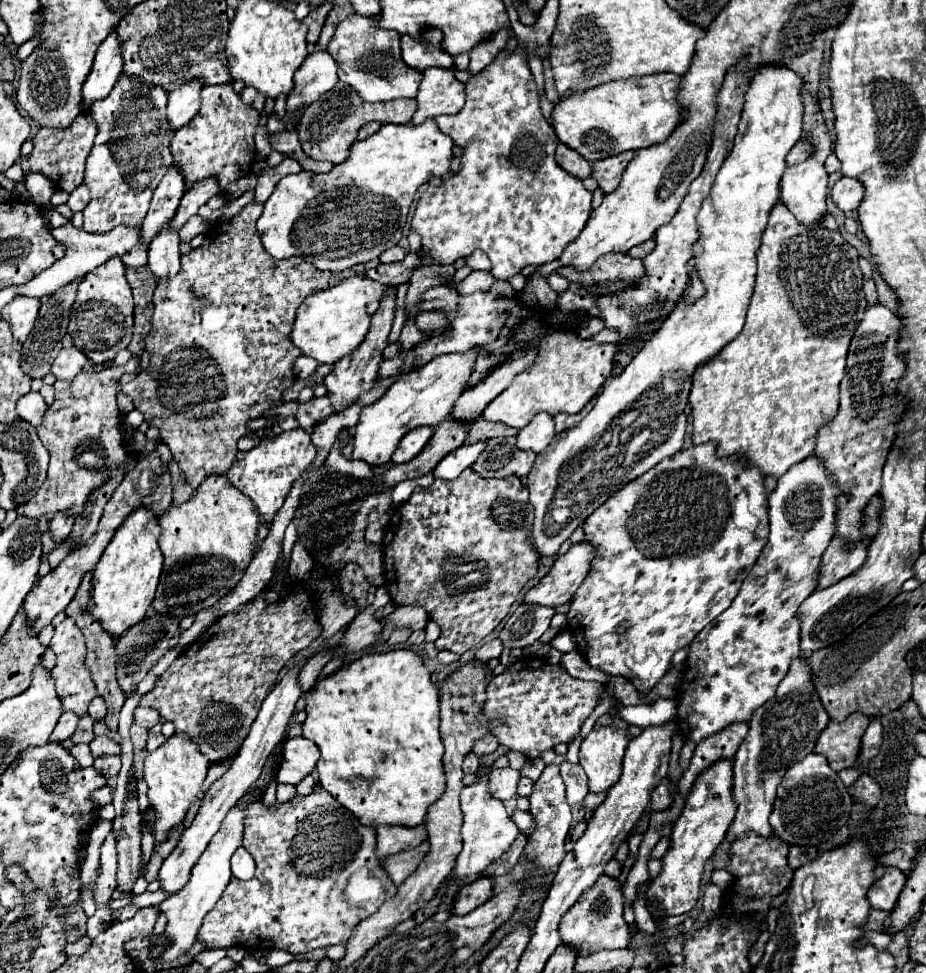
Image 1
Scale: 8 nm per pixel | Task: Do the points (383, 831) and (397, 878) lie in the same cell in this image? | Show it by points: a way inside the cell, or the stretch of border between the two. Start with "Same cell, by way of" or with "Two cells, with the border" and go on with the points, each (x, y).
Two cells, with the border (381, 861), (394, 854), (413, 850), (427, 839)

